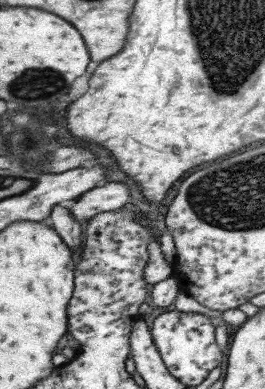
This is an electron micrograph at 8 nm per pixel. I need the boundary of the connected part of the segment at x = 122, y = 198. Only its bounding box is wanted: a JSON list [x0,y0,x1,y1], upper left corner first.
[69,181,129,222]

